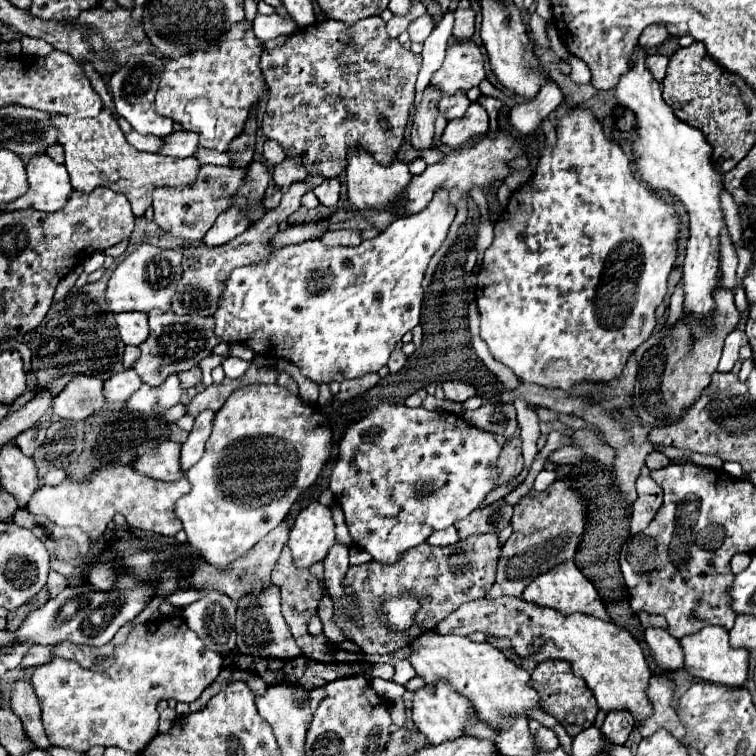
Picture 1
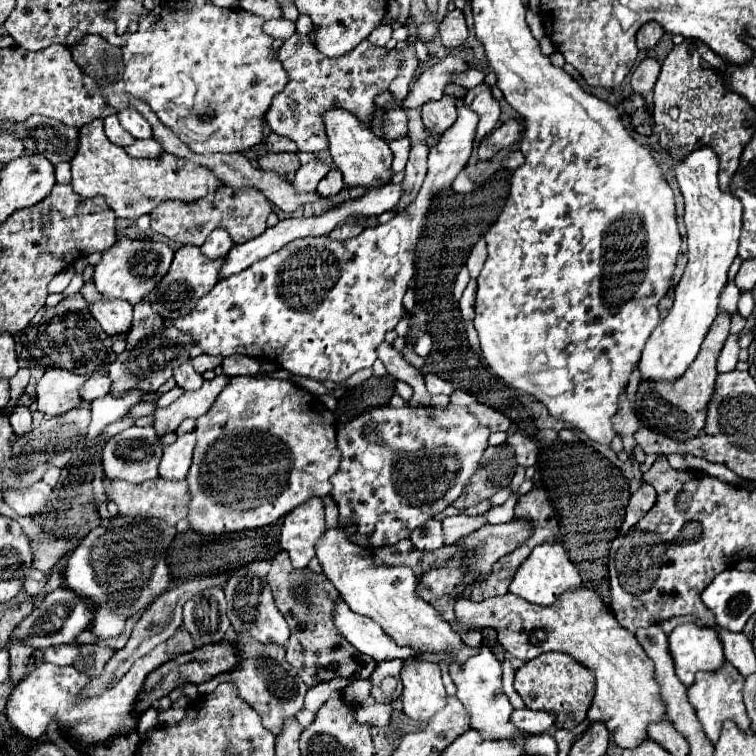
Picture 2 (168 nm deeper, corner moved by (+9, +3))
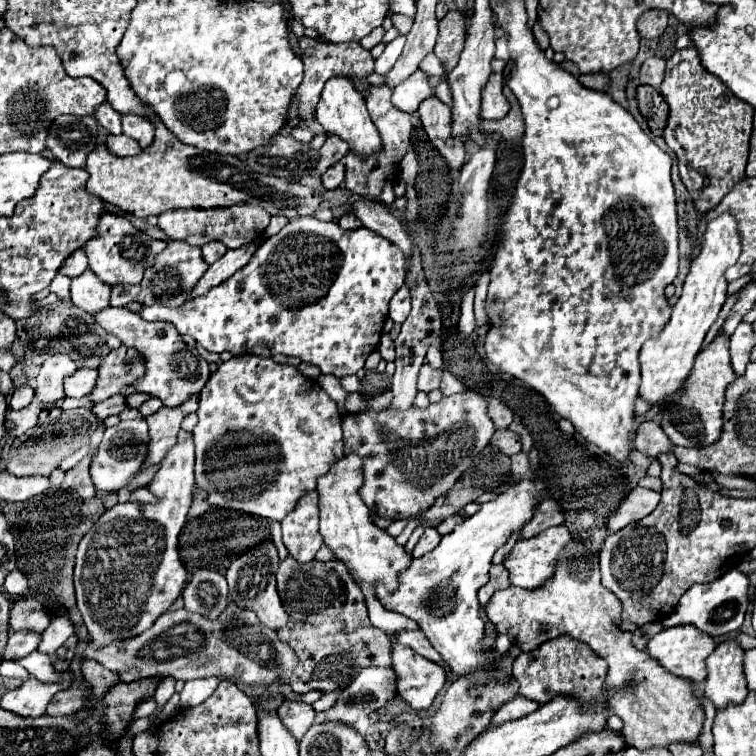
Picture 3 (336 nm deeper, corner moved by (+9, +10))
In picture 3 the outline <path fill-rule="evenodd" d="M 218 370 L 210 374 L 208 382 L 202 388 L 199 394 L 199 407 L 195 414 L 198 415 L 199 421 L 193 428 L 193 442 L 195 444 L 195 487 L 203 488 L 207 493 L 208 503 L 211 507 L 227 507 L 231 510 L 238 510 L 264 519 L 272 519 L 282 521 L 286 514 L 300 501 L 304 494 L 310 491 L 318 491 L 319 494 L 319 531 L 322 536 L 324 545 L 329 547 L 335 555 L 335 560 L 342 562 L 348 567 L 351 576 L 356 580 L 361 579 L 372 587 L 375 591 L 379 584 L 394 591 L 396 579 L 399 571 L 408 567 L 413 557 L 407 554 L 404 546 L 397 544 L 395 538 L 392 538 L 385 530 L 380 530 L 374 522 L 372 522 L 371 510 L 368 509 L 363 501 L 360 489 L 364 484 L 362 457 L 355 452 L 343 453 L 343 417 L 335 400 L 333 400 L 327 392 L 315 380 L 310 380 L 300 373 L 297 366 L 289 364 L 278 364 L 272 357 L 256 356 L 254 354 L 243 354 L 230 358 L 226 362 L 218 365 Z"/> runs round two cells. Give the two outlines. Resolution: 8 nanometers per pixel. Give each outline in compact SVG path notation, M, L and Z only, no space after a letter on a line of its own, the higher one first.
M243 354L230 358L218 365L218 370L210 374L208 382L199 394L199 407L195 414L199 421L193 428L193 442L195 444L195 487L203 488L207 493L208 503L211 507L227 507L264 519L282 521L286 514L300 501L304 494L315 491L318 477L326 474L332 463L343 455L343 417L335 400L315 380L310 380L300 373L297 366L289 364L278 364L272 357L256 356L254 354Z
M355 452L340 455L326 474L318 477L315 491L319 494L320 535L324 545L335 555L335 560L346 565L356 580L363 580L373 591L379 584L394 591L399 571L406 569L413 557L388 532L372 522L372 512L360 494L363 484L362 457Z

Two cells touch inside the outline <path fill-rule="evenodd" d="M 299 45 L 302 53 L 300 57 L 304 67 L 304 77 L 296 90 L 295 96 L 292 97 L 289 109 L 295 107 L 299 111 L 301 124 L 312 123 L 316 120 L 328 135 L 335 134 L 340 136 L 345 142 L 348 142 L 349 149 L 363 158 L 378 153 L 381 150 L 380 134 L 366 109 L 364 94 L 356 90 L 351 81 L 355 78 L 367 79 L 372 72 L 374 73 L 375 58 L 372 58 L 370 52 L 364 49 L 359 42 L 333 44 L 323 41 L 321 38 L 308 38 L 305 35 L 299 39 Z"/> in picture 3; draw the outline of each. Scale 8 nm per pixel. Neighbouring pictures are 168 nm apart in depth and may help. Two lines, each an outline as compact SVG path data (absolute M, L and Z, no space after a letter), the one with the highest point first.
M303 36L299 39L301 59L304 67L304 77L298 86L295 96L292 97L289 109L295 107L299 111L301 124L313 122L315 120L314 110L320 99L320 94L330 77L341 75L349 79L367 79L372 72L374 73L374 61L370 52L364 49L359 42L343 42L333 44L318 38L308 38Z
M335 75L330 77L320 94L315 106L315 120L329 134L340 136L348 142L349 149L363 158L378 153L381 150L381 138L364 103L364 94L356 90L349 77Z

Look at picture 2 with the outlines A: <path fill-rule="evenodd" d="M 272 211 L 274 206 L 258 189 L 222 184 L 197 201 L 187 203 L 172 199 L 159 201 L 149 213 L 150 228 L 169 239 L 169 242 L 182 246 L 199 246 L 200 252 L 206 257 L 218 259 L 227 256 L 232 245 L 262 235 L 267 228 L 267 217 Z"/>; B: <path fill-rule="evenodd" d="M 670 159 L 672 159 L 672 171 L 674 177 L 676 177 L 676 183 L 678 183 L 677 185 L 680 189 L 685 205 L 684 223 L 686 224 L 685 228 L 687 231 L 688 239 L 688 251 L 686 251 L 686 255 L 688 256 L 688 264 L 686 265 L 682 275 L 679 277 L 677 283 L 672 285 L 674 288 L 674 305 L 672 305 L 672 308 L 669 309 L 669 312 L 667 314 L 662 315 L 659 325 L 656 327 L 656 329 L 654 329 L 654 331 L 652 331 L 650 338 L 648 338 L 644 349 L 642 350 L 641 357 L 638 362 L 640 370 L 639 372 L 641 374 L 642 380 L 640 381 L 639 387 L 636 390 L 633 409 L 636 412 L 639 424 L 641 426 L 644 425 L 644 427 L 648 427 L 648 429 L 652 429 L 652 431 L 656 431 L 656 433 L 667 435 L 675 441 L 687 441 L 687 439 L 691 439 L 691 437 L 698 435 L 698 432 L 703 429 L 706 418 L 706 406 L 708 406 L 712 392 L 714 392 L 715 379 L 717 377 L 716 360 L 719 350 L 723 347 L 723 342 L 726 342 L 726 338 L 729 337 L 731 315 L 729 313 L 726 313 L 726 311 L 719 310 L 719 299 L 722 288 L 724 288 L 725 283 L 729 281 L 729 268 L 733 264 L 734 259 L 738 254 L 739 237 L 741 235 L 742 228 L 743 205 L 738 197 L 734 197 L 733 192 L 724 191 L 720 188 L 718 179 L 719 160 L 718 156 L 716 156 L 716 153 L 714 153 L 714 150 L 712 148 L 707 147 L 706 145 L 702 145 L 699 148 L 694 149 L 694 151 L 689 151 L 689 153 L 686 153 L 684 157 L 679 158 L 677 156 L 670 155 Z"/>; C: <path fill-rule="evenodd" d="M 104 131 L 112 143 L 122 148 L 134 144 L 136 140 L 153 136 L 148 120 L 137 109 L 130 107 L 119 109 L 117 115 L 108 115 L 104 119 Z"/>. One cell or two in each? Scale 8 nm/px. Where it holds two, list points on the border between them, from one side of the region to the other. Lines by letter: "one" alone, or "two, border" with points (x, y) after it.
A: two, border (234, 243), (222, 226), (216, 226), (199, 246)
B: two, border (719, 310), (702, 339), (698, 353), (680, 376), (672, 380), (642, 380)
C: two, border (117, 115), (119, 122), (137, 139)

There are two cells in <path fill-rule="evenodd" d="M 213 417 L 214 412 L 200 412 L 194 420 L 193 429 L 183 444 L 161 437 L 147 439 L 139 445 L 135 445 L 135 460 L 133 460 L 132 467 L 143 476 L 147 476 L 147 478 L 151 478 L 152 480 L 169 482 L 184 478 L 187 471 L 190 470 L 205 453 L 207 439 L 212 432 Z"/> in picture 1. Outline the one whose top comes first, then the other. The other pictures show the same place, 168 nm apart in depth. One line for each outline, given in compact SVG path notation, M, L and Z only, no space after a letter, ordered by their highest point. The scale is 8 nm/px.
M200 412L187 440L181 444L180 466L185 474L205 453L207 439L212 432L213 417L214 412Z
M161 437L144 440L134 448L132 467L143 476L162 482L184 478L180 466L181 444Z

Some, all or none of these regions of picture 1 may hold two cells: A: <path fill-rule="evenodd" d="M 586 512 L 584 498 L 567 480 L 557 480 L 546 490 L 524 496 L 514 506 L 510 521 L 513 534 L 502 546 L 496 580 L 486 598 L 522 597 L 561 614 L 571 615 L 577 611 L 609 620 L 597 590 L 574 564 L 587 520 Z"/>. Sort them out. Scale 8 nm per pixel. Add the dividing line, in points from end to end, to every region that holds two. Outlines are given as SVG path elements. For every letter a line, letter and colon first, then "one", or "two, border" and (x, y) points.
A: two, border (573, 561), (570, 559), (565, 560), (537, 575), (524, 588), (522, 596)

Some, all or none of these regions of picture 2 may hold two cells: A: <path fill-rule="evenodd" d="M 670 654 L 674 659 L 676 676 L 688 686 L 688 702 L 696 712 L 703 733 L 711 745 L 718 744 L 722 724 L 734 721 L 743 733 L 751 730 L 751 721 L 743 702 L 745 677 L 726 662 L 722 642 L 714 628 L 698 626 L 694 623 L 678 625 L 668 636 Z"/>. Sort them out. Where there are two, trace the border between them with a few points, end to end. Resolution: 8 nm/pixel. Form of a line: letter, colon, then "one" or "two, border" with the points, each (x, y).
A: two, border (726, 663), (713, 672), (699, 671), (688, 686)

